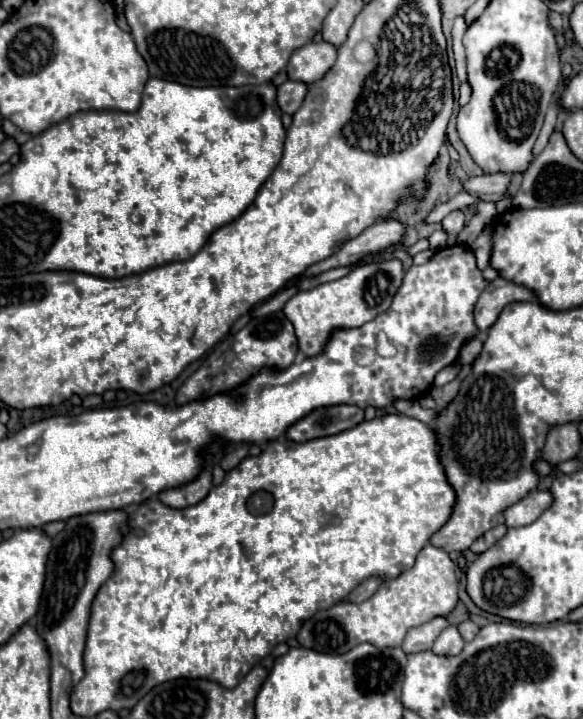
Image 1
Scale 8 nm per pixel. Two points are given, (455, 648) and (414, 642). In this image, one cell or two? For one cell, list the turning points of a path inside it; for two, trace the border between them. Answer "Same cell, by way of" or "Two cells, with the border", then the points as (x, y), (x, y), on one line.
Two cells, with the border (432, 650), (433, 645), (435, 644), (435, 639), (437, 639), (437, 637), (441, 634), (441, 631), (454, 624)

